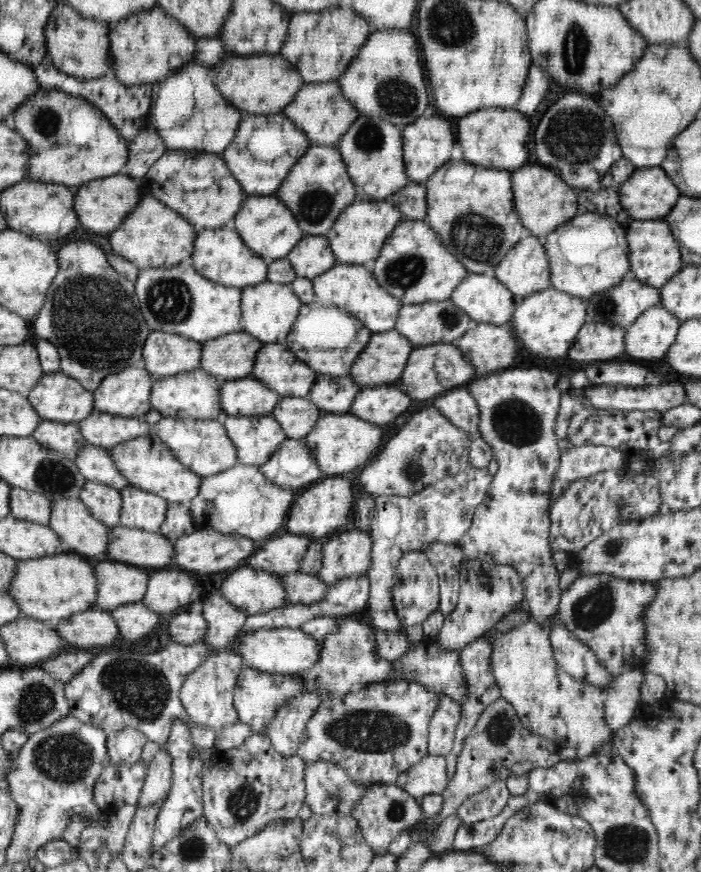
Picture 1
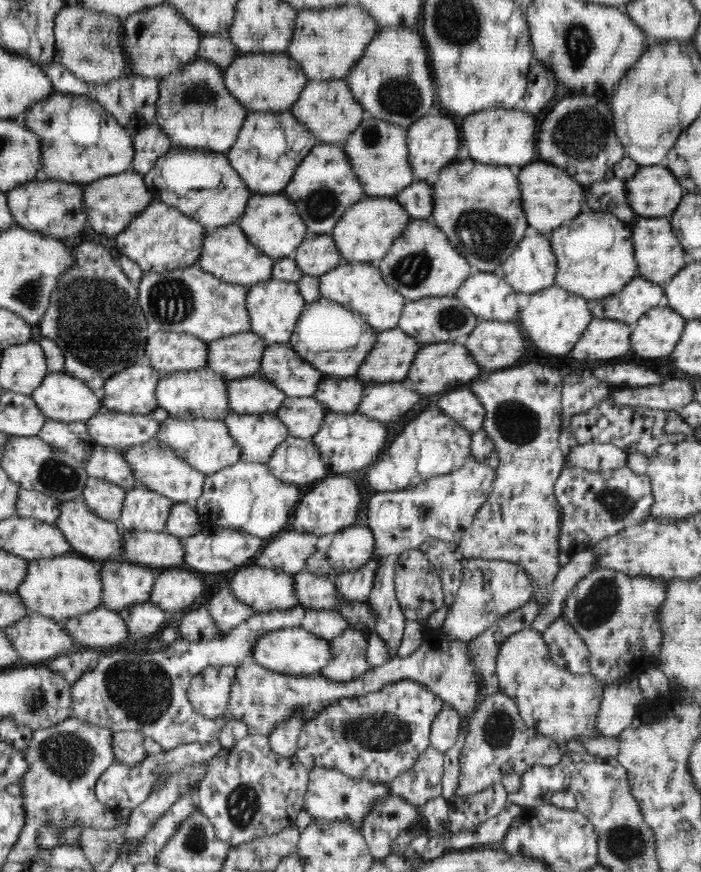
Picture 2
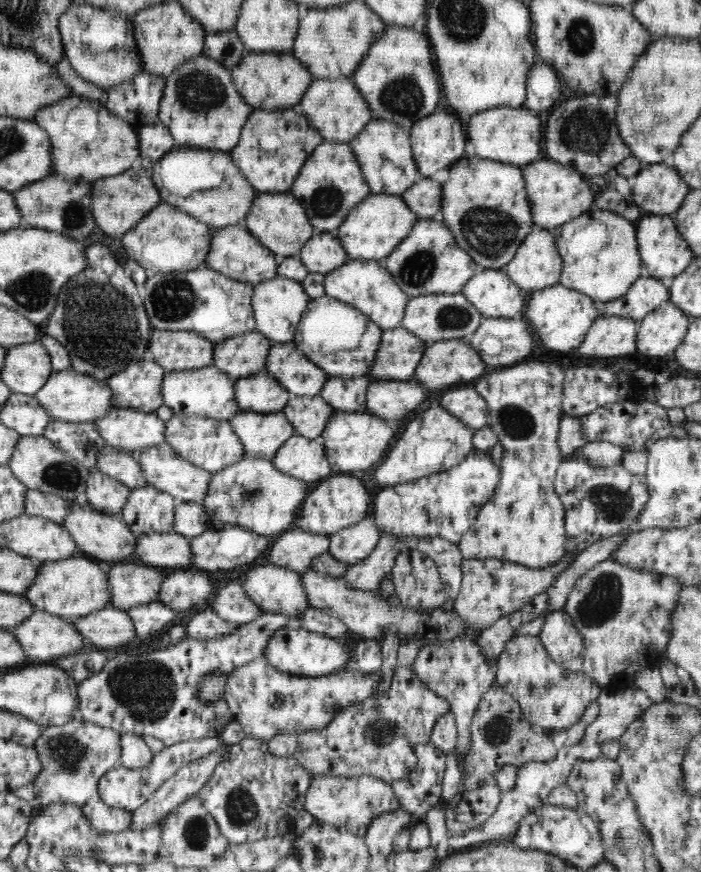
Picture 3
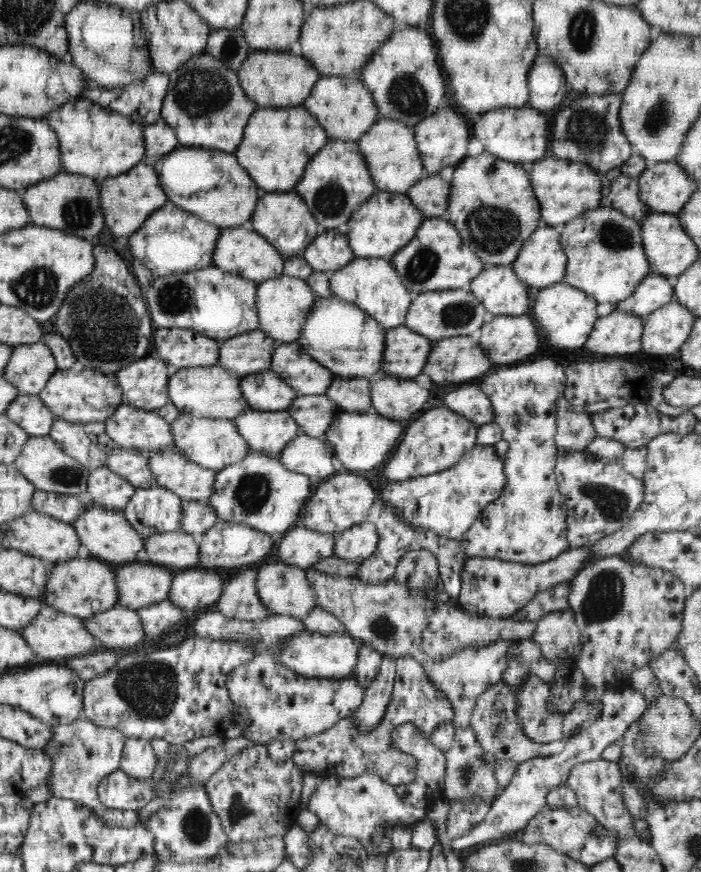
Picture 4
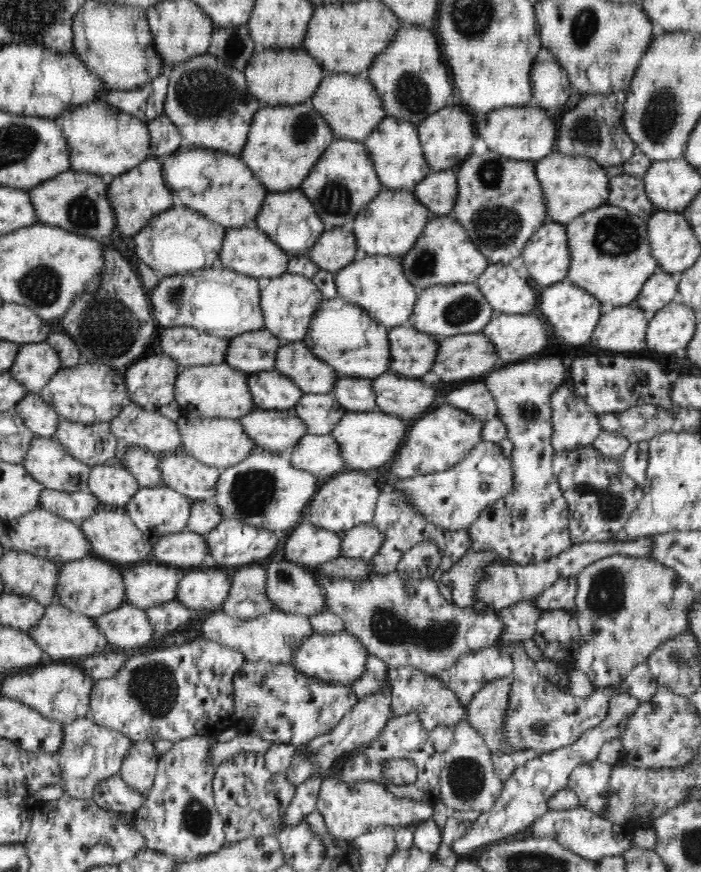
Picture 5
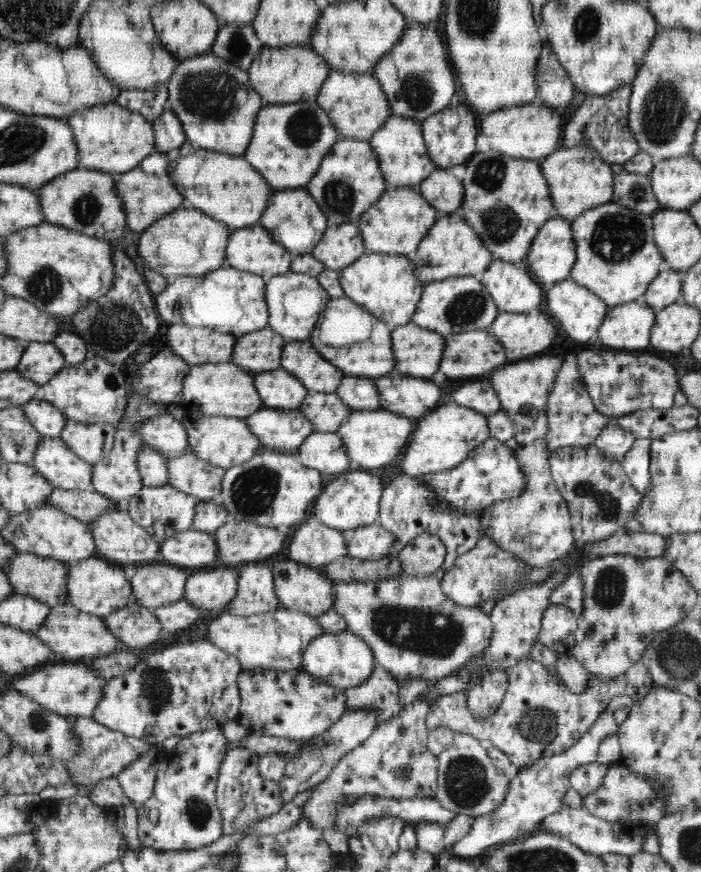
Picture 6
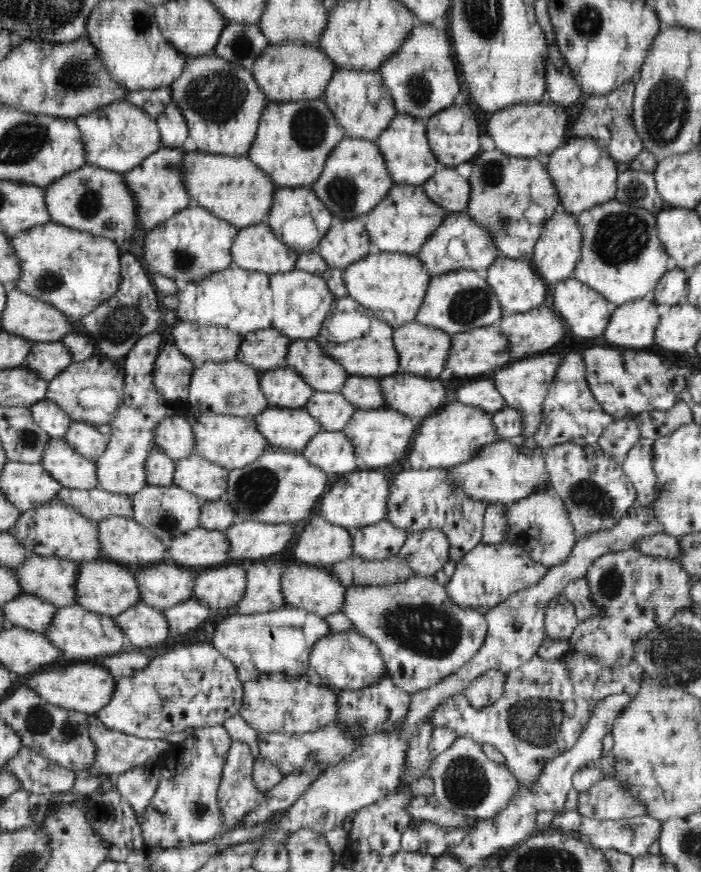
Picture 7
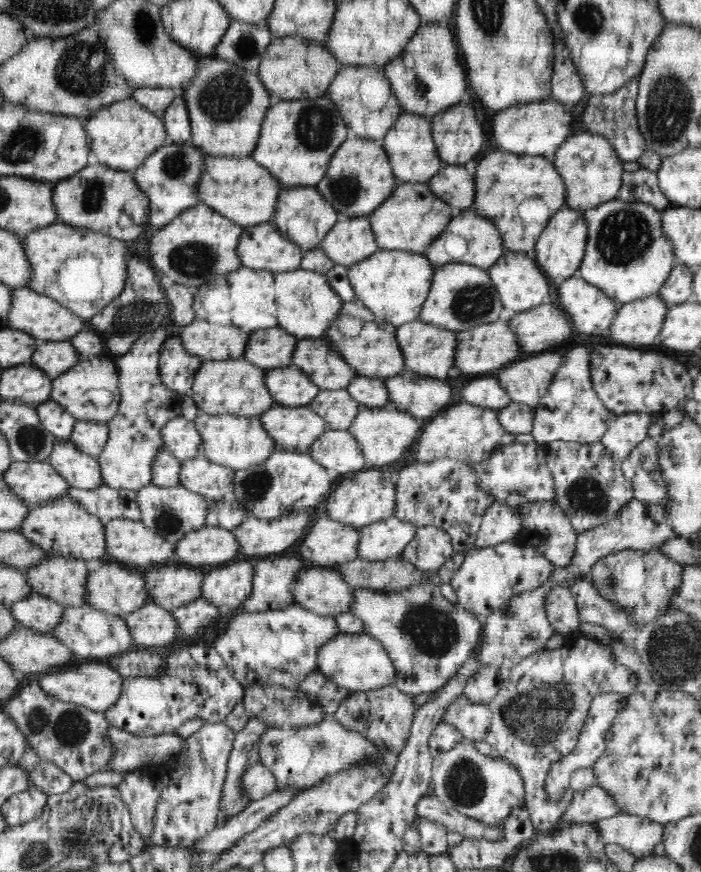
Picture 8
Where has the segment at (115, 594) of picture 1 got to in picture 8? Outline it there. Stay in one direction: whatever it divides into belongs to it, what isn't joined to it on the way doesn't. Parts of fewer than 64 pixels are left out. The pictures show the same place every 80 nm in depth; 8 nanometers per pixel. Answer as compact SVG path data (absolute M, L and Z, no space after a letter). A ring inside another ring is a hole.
M173 563L150 568L143 576L150 602L172 611L201 598L205 573L199 568Z

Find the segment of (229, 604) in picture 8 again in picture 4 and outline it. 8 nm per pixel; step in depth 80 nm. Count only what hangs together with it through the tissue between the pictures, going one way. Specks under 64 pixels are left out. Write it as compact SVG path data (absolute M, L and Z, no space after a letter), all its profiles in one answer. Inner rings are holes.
M175 570L173 586L169 598L174 605L182 610L206 608L214 605L222 597L224 584L218 574L202 570Z

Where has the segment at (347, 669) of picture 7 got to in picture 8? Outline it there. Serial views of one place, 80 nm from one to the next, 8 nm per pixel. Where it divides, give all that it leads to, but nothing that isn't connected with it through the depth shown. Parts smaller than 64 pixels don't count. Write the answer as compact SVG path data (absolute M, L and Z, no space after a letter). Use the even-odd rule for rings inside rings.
M340 632L336 638L328 640L317 655L317 670L322 671L330 681L352 692L366 693L382 686L394 685L396 668L388 652L376 638L364 633Z

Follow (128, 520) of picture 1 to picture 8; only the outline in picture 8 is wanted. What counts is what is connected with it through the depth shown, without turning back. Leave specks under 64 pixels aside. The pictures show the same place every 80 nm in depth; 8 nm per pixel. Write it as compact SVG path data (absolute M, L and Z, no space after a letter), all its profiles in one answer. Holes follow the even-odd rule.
M150 483L137 491L136 498L141 510L140 521L166 542L176 544L187 533L200 530L206 525L209 500L181 484L170 488Z

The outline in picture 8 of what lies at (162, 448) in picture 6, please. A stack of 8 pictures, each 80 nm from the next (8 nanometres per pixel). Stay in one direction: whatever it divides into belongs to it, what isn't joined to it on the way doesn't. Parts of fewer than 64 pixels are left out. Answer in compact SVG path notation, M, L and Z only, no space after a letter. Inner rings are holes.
M178 416L166 422L160 433L162 433L163 449L179 461L190 460L201 454L202 437L194 426L194 421Z

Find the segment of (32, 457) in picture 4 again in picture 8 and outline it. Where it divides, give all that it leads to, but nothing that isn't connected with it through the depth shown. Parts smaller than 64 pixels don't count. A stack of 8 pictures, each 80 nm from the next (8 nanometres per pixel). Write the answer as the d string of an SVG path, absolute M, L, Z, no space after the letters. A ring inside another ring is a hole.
M58 440L47 461L71 487L94 490L104 485L97 457L80 451L70 440Z

